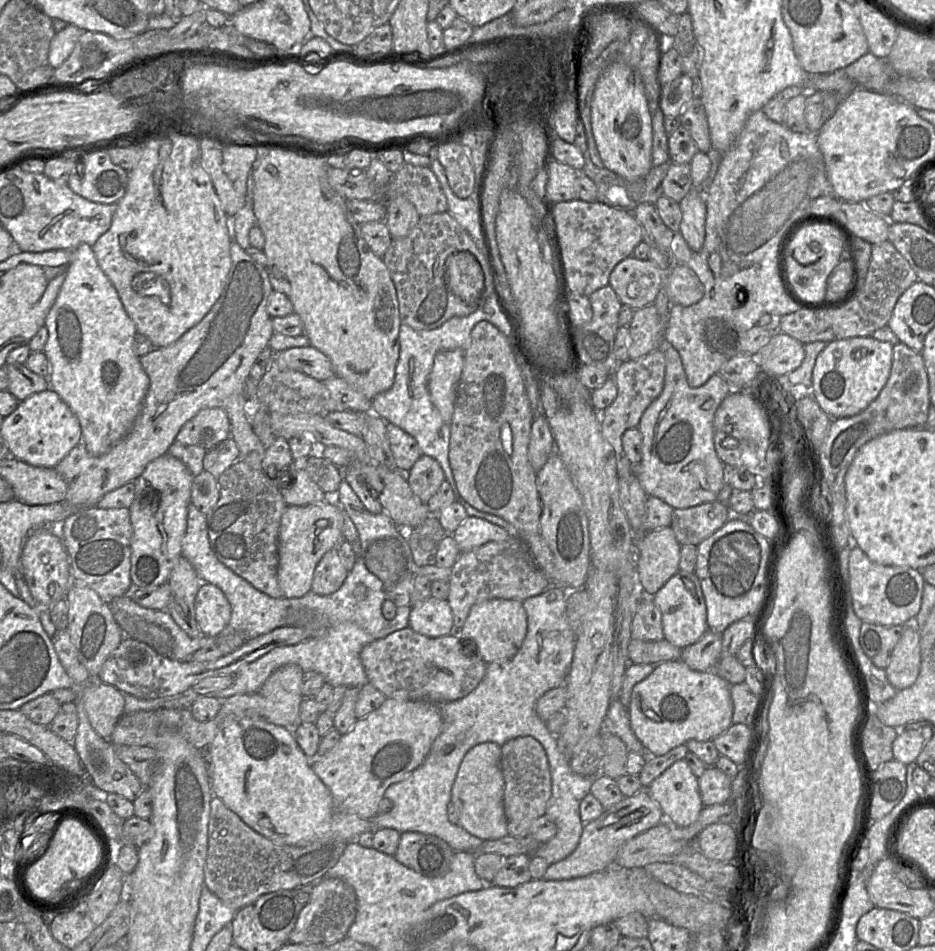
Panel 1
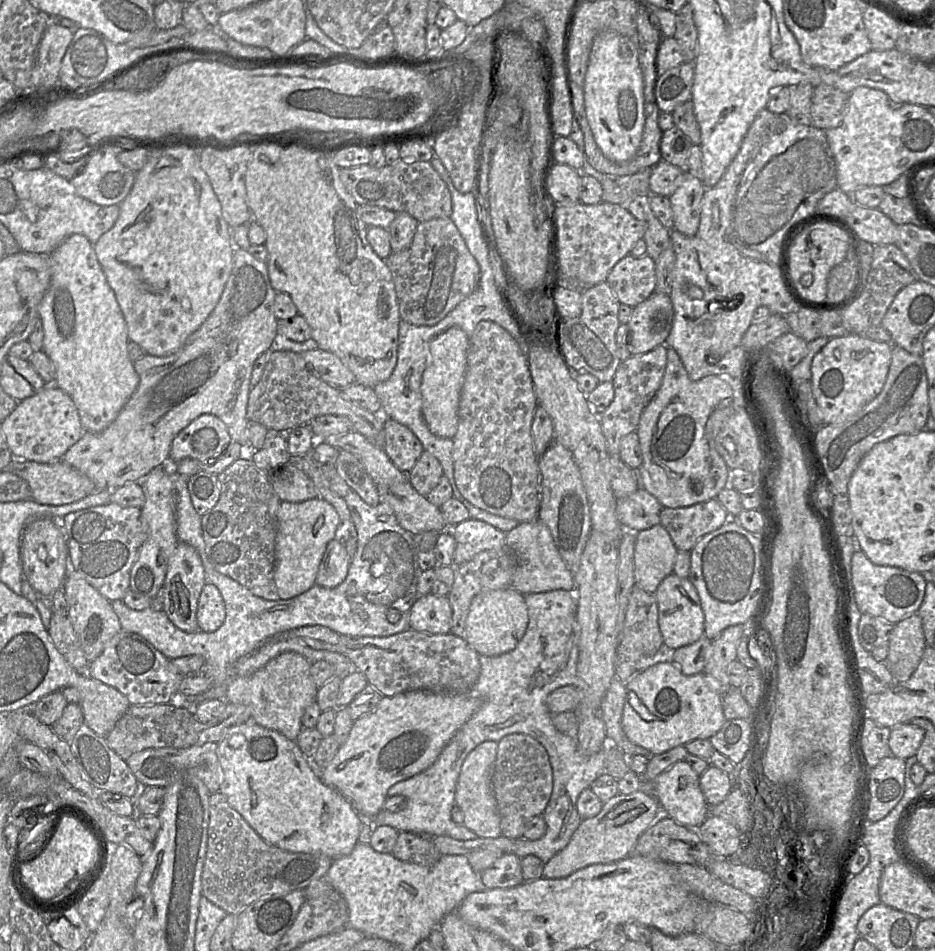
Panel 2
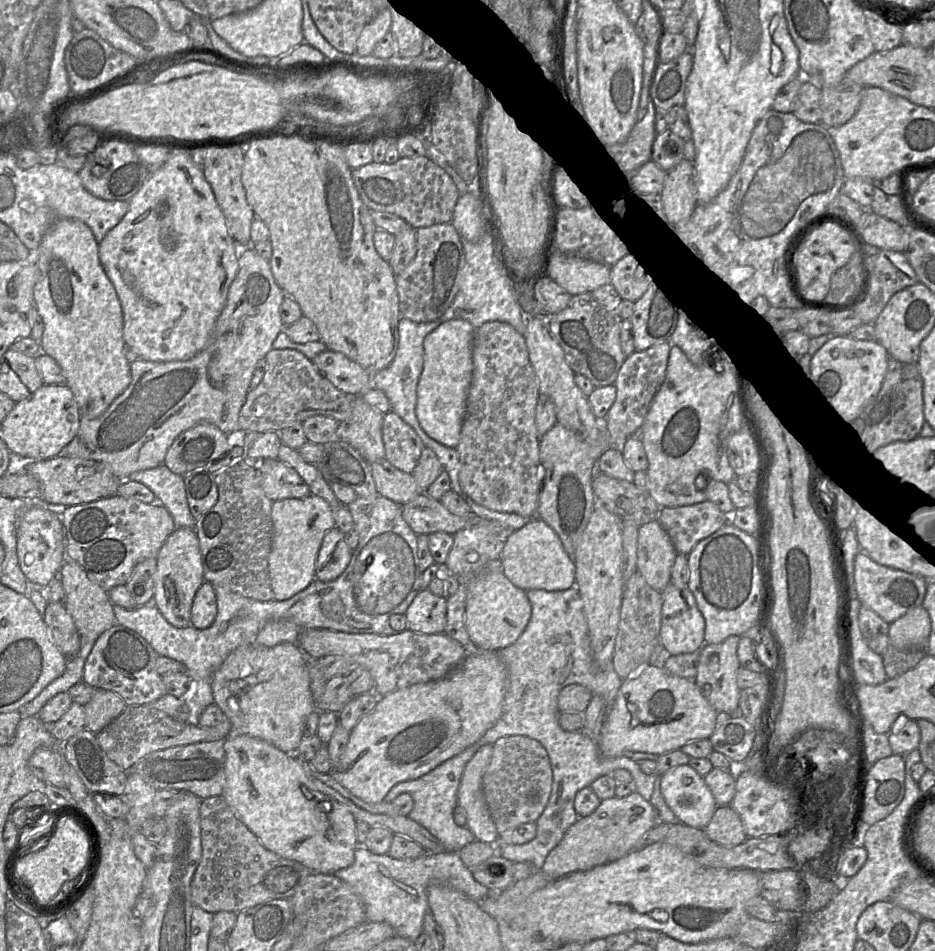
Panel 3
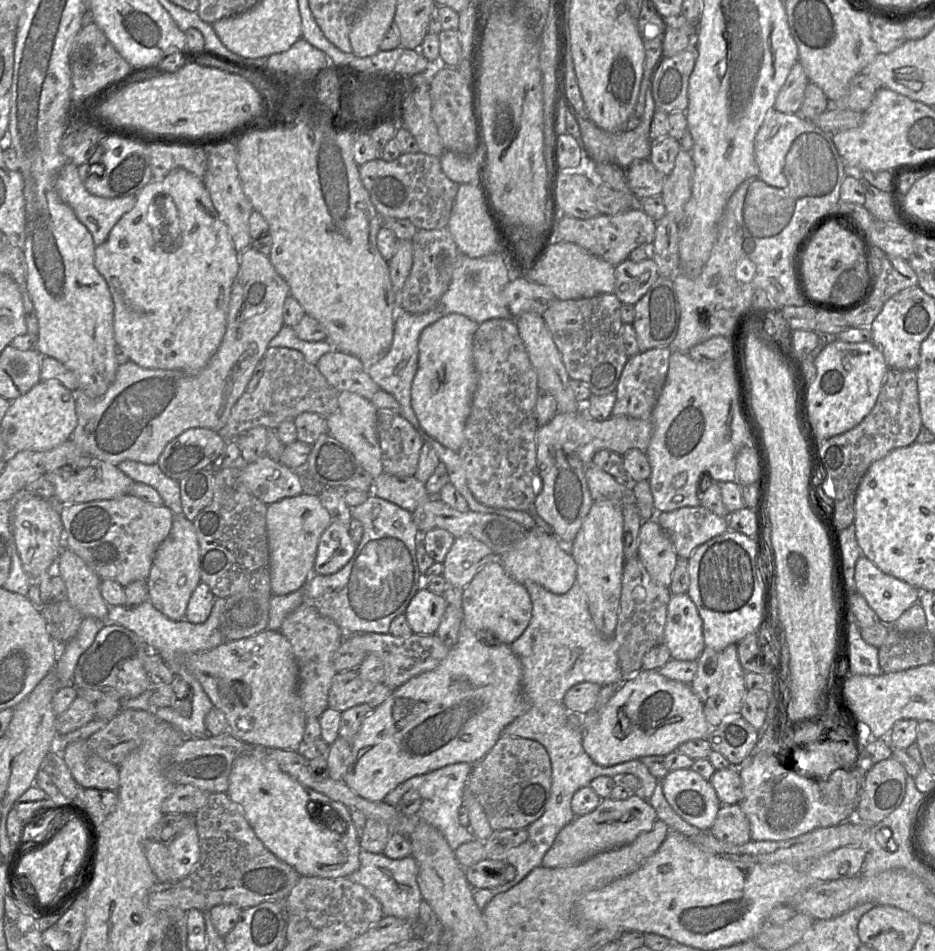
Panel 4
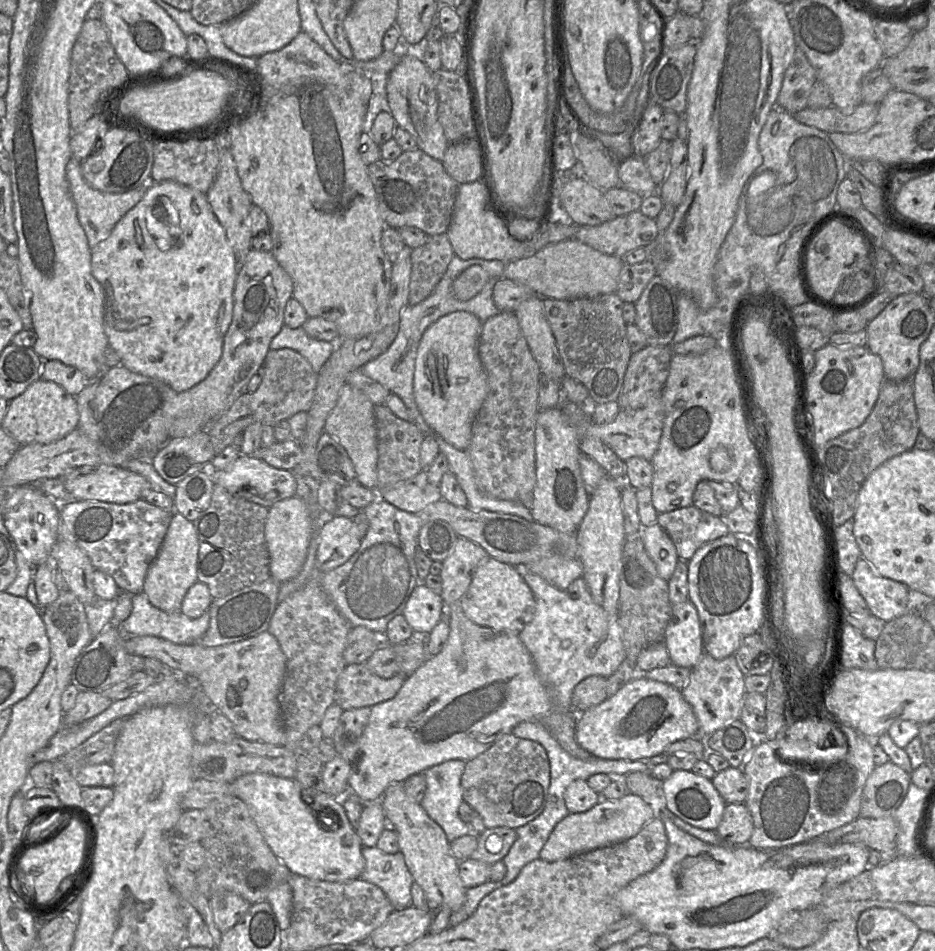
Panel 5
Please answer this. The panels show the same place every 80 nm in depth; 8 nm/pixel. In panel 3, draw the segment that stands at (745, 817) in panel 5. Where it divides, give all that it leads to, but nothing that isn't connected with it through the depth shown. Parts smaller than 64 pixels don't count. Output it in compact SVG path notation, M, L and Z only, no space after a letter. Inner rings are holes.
M730 805L718 806L703 830L712 841L726 847L737 846L748 838L739 814Z

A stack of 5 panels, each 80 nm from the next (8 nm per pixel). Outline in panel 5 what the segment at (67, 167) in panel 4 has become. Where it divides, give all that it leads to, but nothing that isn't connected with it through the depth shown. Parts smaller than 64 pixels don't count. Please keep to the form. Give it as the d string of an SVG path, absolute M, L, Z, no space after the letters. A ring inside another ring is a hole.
M72 156L66 165L66 178L76 206L78 221L86 234L91 251L110 236L116 224L143 198L146 191L145 187L138 187L123 193L98 191L89 186L84 180L81 172L81 162Z

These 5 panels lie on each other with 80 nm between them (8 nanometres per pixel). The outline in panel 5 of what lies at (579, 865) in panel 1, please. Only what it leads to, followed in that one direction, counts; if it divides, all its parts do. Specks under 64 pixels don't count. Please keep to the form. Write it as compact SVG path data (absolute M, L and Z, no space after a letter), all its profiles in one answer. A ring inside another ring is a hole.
M633 793L620 799L601 799L591 809L570 813L562 819L542 848L540 858L547 862L555 862L626 841L637 835L656 816L656 807Z

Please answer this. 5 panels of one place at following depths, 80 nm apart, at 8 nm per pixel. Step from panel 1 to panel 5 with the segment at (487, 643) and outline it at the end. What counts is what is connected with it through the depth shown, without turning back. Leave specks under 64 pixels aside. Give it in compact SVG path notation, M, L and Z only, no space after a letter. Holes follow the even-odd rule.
M492 557L477 567L460 604L465 616L473 623L495 632L516 634L532 621L536 610L535 596L522 577L522 572Z

